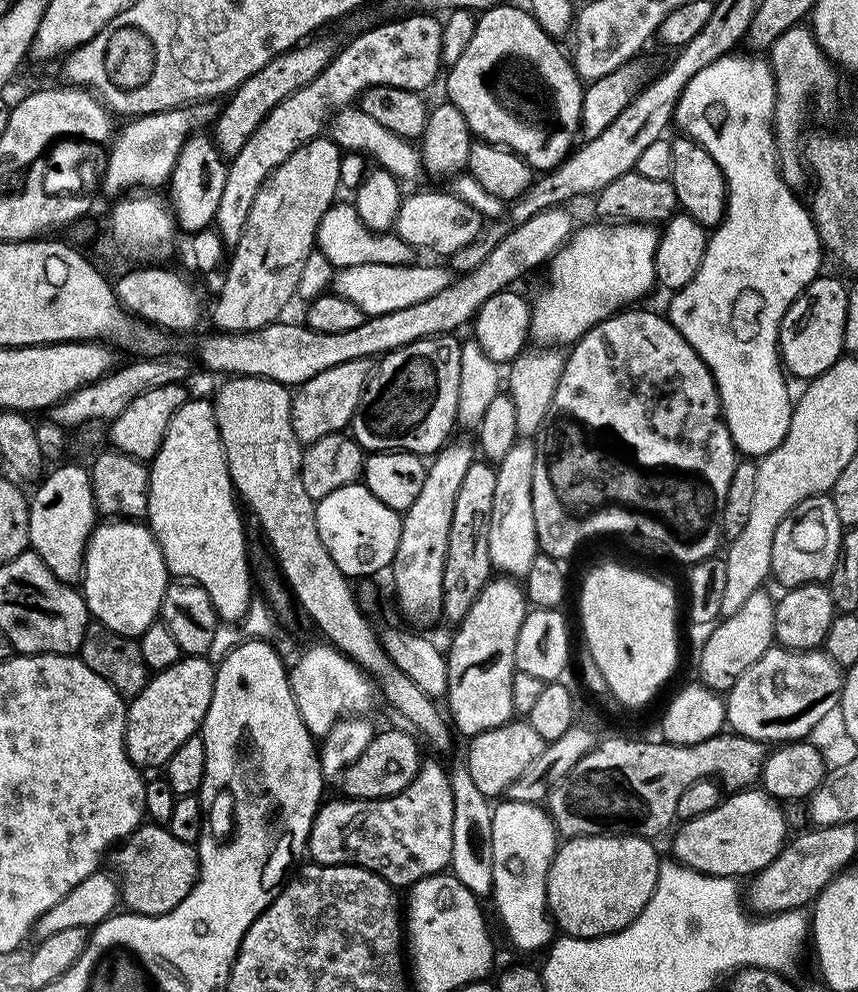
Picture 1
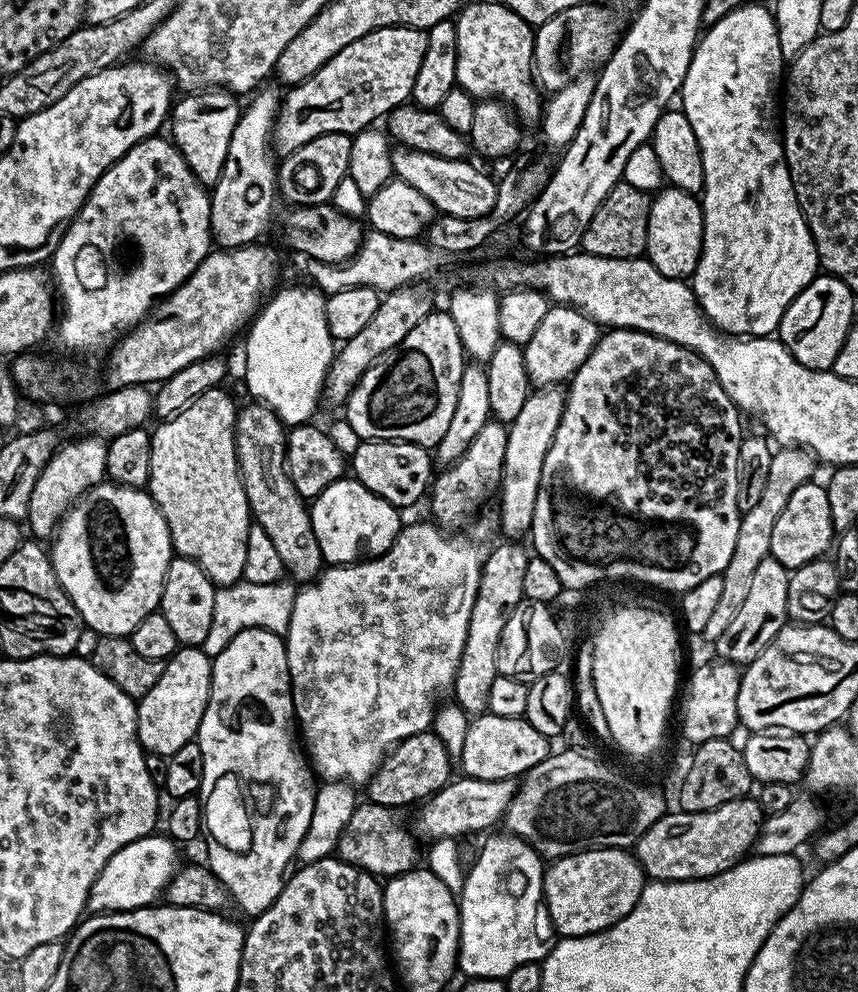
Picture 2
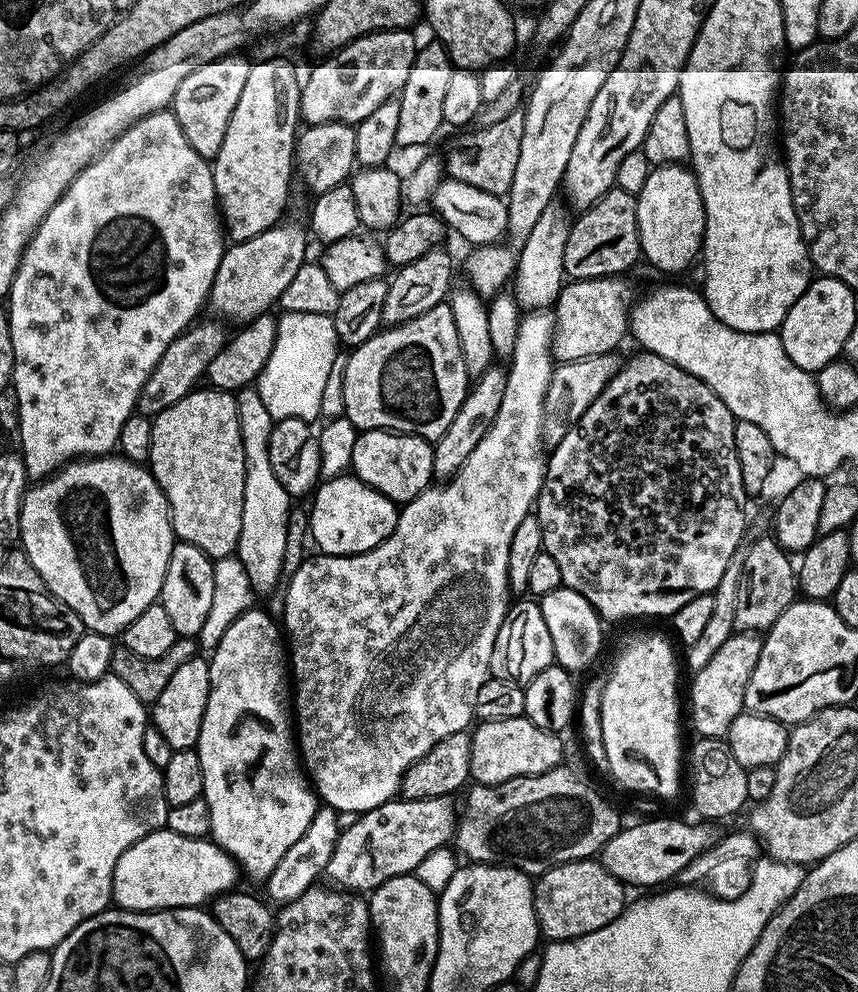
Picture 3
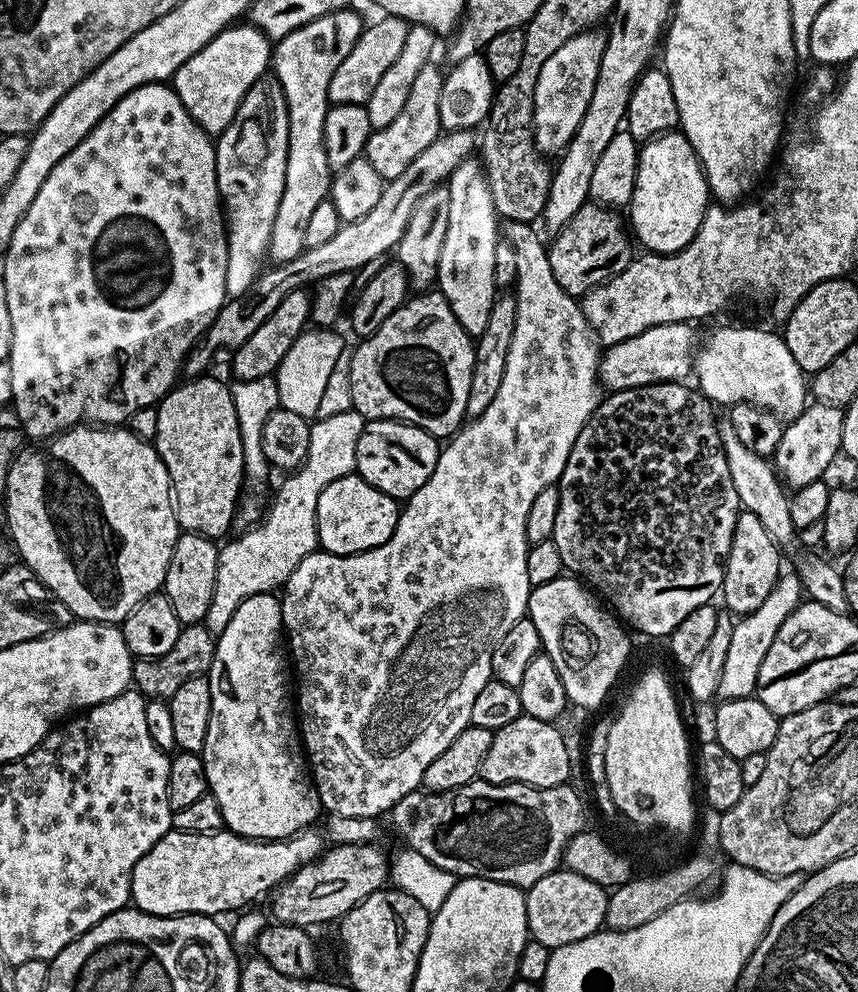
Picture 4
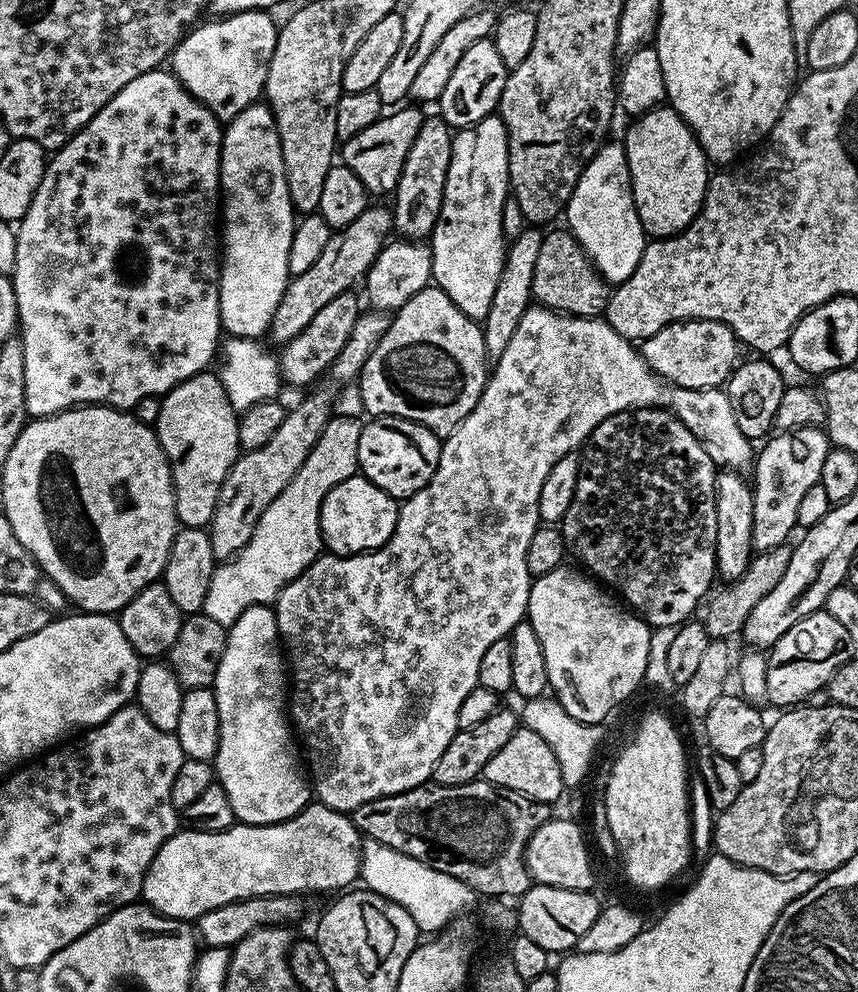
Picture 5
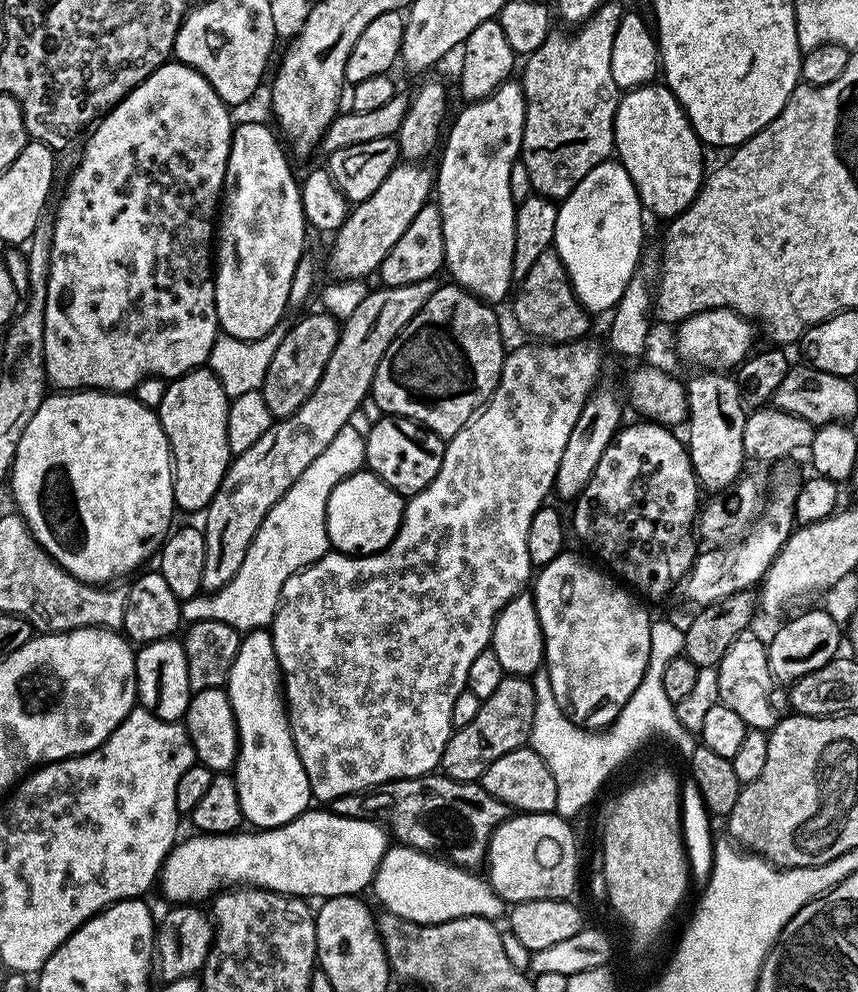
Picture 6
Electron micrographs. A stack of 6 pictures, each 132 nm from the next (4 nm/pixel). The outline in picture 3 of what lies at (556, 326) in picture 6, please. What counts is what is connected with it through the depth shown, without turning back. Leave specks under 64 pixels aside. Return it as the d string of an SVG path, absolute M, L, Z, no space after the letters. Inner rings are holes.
M615 186L571 221L564 251L564 275L573 280L620 276L641 259L636 197Z

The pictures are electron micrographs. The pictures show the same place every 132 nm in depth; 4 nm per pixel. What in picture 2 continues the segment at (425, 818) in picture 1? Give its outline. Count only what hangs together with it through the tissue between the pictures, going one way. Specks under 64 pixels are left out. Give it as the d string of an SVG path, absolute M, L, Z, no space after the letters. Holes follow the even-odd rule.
M371 802L361 803L350 815L350 820L342 830L341 837L338 838L335 855L339 859L346 861L347 864L353 864L355 868L360 868L364 872L370 872L377 878L391 878L401 876L403 872L411 872L422 860L422 844L415 840L408 833L408 828L404 825L404 820L399 811L395 808L378 806Z

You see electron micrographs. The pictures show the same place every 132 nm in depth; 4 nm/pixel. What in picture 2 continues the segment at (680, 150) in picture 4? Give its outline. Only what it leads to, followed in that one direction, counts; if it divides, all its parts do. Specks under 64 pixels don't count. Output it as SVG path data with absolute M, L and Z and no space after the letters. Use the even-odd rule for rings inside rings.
M665 186L652 196L648 219L647 259L666 278L687 281L696 271L704 241L704 209L693 193Z

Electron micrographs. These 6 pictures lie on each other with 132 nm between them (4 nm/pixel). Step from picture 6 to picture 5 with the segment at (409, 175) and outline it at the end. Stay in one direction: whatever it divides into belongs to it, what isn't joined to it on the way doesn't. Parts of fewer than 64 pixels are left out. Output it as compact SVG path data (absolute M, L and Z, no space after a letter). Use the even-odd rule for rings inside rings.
M375 206L365 208L362 214L358 214L358 218L354 218L354 222L350 222L350 226L333 231L330 242L326 242L326 250L322 250L318 262L314 262L314 266L310 266L306 274L298 274L289 279L288 288L282 294L282 302L272 319L271 343L277 344L276 346L288 344L290 338L306 330L310 318L314 318L314 314L318 314L318 310L322 310L322 306L326 306L330 298L349 291L355 280L356 283L363 281L374 258L378 258L380 249L393 232L391 211L387 207L375 208Z

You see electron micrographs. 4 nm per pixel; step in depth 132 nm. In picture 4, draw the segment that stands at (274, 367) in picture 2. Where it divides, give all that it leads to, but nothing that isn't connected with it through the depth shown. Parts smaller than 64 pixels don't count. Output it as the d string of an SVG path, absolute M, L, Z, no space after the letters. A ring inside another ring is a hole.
M306 330L294 342L294 346L286 350L286 358L282 358L274 373L281 408L309 418L321 411L320 403L328 392L328 383L331 382L332 375L336 372L336 363L344 352L344 340L336 332L338 331Z

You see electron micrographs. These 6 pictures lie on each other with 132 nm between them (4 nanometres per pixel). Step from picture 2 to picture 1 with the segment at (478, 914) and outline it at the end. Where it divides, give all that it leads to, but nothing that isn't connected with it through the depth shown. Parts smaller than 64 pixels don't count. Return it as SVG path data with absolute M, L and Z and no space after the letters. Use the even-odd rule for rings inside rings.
M504 798L493 807L492 816L494 872L490 900L496 903L496 916L514 947L524 952L543 949L549 943L550 913L546 882L558 847L556 827L539 803Z

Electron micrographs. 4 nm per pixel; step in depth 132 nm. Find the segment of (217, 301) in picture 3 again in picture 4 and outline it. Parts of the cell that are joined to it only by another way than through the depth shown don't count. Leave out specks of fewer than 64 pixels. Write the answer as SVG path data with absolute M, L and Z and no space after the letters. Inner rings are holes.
M351 7L331 12L322 18L314 18L314 22L306 22L298 30L286 34L281 40L275 41L274 51L270 57L270 68L276 81L282 86L282 94L286 98L286 110L288 111L288 153L286 154L286 182L282 190L282 202L278 202L278 214L274 214L274 230L270 234L270 242L266 253L267 259L272 259L273 265L285 264L305 250L306 230L310 223L310 217L318 202L329 199L332 187L334 170L330 162L326 162L326 146L322 138L322 126L326 126L326 114L330 107L328 87L330 78L334 76L334 70L350 54L354 42L358 42L361 32L364 31L365 21L360 21L360 16L352 12Z

